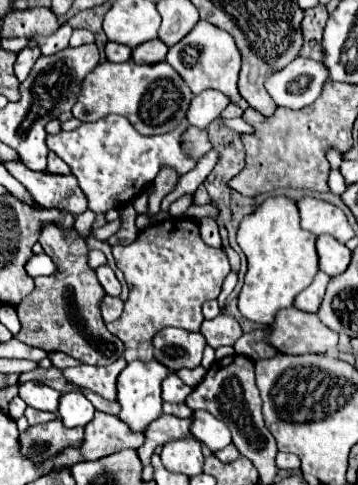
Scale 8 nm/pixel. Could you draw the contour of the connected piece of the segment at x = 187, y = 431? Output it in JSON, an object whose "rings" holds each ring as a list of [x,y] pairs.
{"rings":[[[161,415],[159,421],[153,421],[145,431],[145,443],[139,447],[139,459],[143,465],[149,465],[149,459],[157,445],[165,445],[173,439],[189,439],[191,433],[191,419],[179,419],[173,415]]]}

